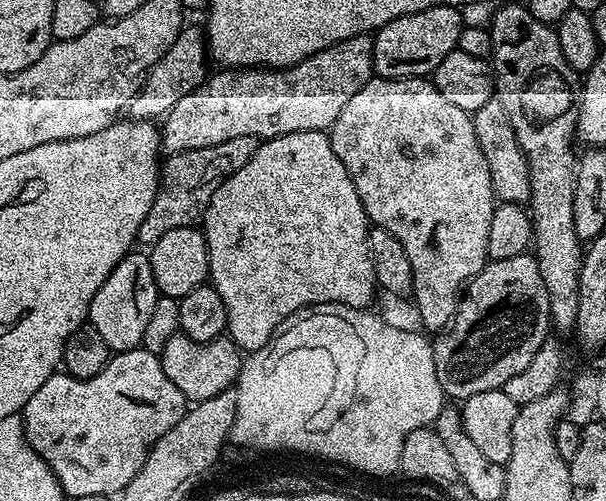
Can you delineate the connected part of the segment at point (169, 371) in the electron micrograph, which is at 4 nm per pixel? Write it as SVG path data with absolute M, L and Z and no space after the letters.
M177 332L169 343L165 343L161 354L165 375L181 391L188 402L198 403L221 395L221 391L232 388L239 380L239 369L245 360L244 354L230 336L224 335L215 341L194 341L183 332Z

